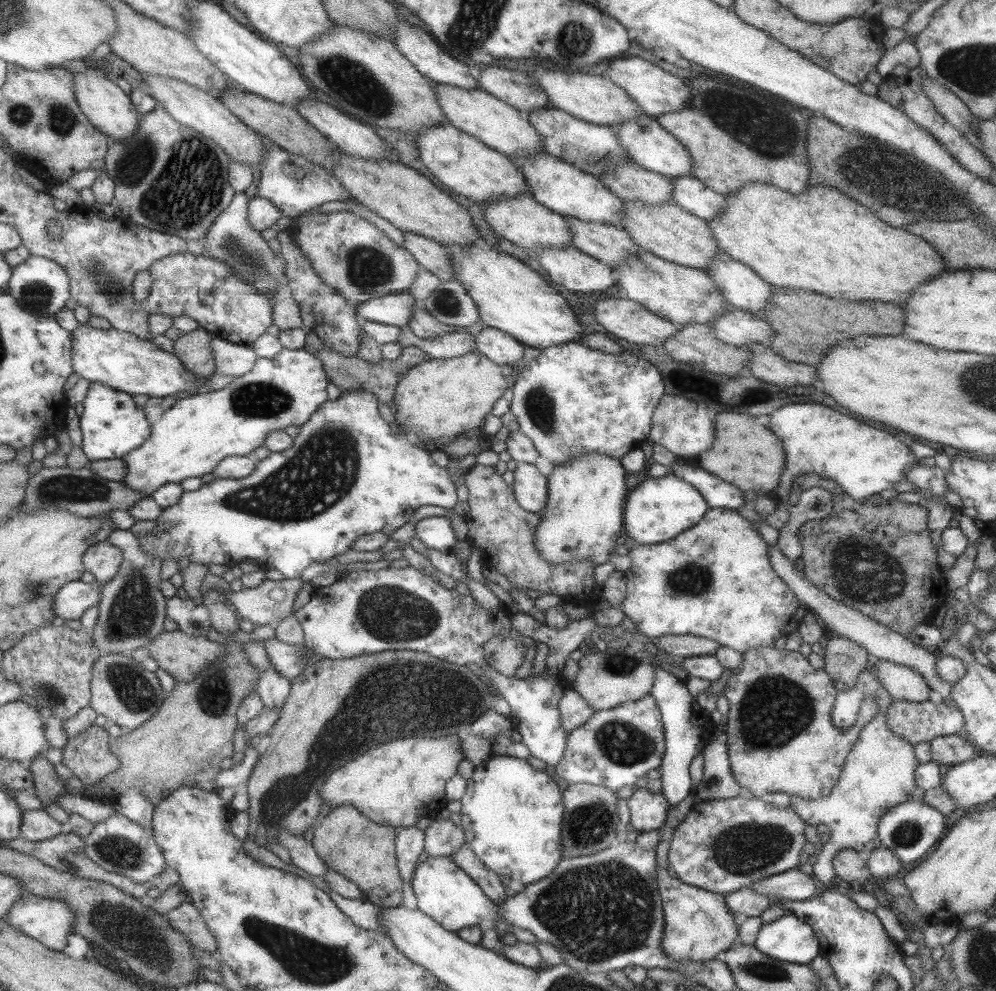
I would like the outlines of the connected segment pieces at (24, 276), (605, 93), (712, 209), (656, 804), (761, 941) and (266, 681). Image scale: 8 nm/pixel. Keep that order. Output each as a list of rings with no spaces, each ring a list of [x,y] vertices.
[[[30,255],[26,262],[13,267],[9,280],[10,294],[14,295],[16,302],[30,313],[42,315],[55,315],[66,307],[66,300],[71,297],[70,277],[66,269],[53,260],[42,256]]]
[[[534,70],[536,84],[546,92],[549,104],[553,109],[559,109],[580,120],[598,125],[618,126],[630,119],[641,116],[642,110],[638,104],[629,96],[626,90],[616,86],[604,76],[592,76],[585,71],[582,72],[560,72],[560,70]]]
[[[682,176],[670,179],[673,182],[674,201],[684,210],[706,222],[726,211],[726,195],[704,186],[696,178]]]
[[[646,786],[636,787],[627,804],[630,822],[640,832],[662,829],[671,807],[662,794],[653,794]]]
[[[794,914],[763,924],[754,946],[781,961],[809,965],[820,955],[820,941],[810,924]]]
[[[270,662],[270,666],[259,673],[258,682],[257,692],[262,699],[263,706],[268,709],[281,710],[290,695],[291,680],[278,672]]]

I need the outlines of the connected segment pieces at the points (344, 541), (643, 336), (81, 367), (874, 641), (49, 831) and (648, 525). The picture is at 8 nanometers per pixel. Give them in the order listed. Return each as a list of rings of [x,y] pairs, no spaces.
[[[348,390],[348,392],[342,392],[335,400],[328,399],[298,428],[298,434],[293,437],[294,444],[288,450],[271,452],[269,457],[257,460],[254,471],[248,476],[240,478],[216,477],[210,483],[203,483],[198,490],[192,492],[184,491],[181,496],[181,502],[164,508],[162,515],[158,519],[137,520],[129,530],[136,536],[143,552],[150,554],[153,558],[160,558],[163,562],[165,559],[174,559],[174,561],[178,562],[182,558],[188,557],[192,564],[219,564],[231,567],[239,565],[243,559],[248,559],[255,561],[266,572],[270,569],[276,569],[282,572],[285,578],[296,580],[300,579],[302,571],[305,571],[313,563],[325,563],[351,550],[357,538],[364,534],[384,532],[390,536],[400,527],[410,522],[413,512],[420,506],[433,504],[434,506],[442,506],[442,508],[454,508],[458,502],[458,496],[456,496],[456,484],[454,484],[448,468],[442,468],[433,463],[430,456],[430,447],[412,444],[404,432],[399,432],[397,428],[386,422],[379,413],[378,404],[379,400],[368,390]]]
[[[602,296],[594,300],[594,318],[598,324],[602,324],[602,328],[606,328],[608,332],[612,332],[614,336],[618,338],[624,338],[628,342],[634,344],[650,345],[650,346],[662,346],[666,338],[674,335],[680,327],[672,325],[664,318],[659,318],[650,310],[644,308],[636,301],[624,299],[622,296],[607,297]]]
[[[80,323],[71,336],[74,372],[91,383],[100,382],[131,395],[148,394],[152,398],[164,398],[189,392],[206,381],[206,378],[196,378],[192,372],[188,372],[174,352],[167,352],[152,340],[138,335],[113,328],[102,330]]]
[[[769,545],[769,556],[773,570],[777,572],[777,576],[782,578],[786,585],[792,590],[792,593],[803,603],[808,605],[811,610],[818,616],[818,619],[823,623],[825,630],[831,635],[846,637],[863,646],[869,655],[869,663],[876,663],[880,660],[886,660],[896,665],[906,666],[920,672],[926,682],[928,682],[932,691],[939,692],[942,696],[949,696],[953,684],[950,681],[944,681],[938,671],[936,664],[940,659],[938,652],[935,649],[914,644],[906,635],[902,635],[890,627],[886,627],[876,620],[862,614],[852,607],[846,606],[842,602],[826,595],[822,590],[819,590],[810,580],[807,580],[803,573],[800,573],[777,546]]]
[[[44,808],[37,810],[22,809],[22,826],[20,836],[31,840],[40,841],[54,838],[54,835],[68,830],[60,821],[48,815]]]
[[[672,473],[662,477],[648,475],[627,494],[624,508],[624,535],[632,537],[637,544],[642,545],[667,542],[701,522],[708,509],[706,499],[700,496],[700,492],[676,475]]]

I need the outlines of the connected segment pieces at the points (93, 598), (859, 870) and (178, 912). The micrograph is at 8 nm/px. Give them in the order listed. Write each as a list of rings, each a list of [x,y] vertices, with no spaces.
[[[76,580],[67,583],[55,597],[52,605],[54,616],[64,620],[78,620],[90,606],[98,606],[102,595],[102,586],[99,582],[87,584]]]
[[[844,848],[840,852],[836,852],[833,858],[832,871],[834,875],[847,880],[851,884],[866,882],[872,878],[872,882],[876,882],[876,876],[872,876],[870,868],[864,858],[860,858],[860,854],[852,848]]]
[[[185,900],[166,915],[170,925],[184,933],[193,946],[217,956],[216,937],[212,935],[206,921],[202,920],[202,915],[192,903]]]

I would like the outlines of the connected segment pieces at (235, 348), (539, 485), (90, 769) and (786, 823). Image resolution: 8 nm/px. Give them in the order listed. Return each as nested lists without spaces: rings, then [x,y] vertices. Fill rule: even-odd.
[[[217,336],[211,340],[212,356],[216,362],[217,371],[226,376],[244,376],[250,372],[258,356],[251,345],[236,344],[228,339]]]
[[[517,462],[513,490],[518,504],[528,512],[542,514],[548,500],[548,479],[536,465]]]
[[[92,725],[67,740],[62,763],[85,785],[94,785],[120,768],[120,759],[110,751],[110,736],[103,726]]]
[[[744,794],[724,800],[695,802],[682,824],[678,824],[672,833],[667,866],[686,884],[726,895],[750,887],[762,878],[798,868],[804,861],[802,854],[807,842],[805,826],[806,822],[791,807],[777,808],[768,797],[761,799]]]

